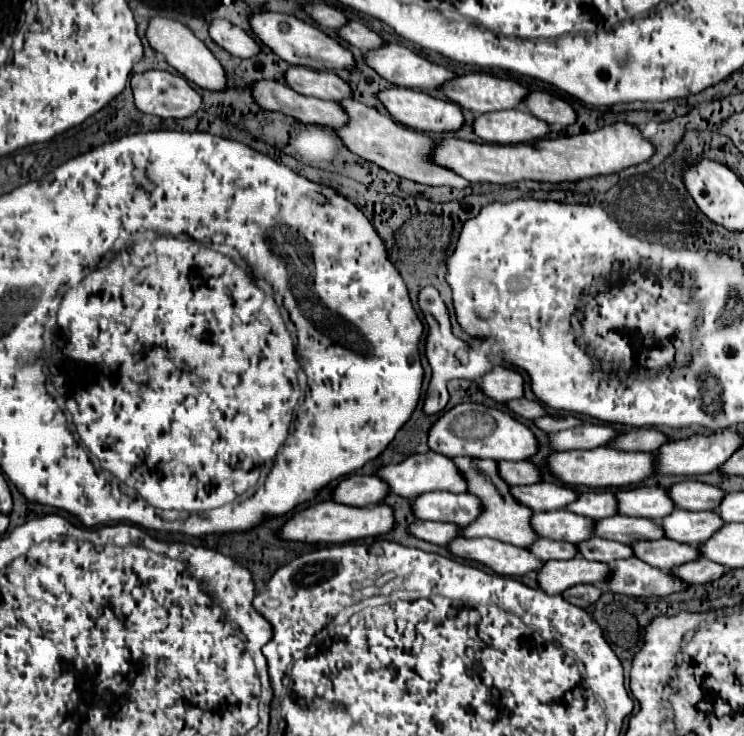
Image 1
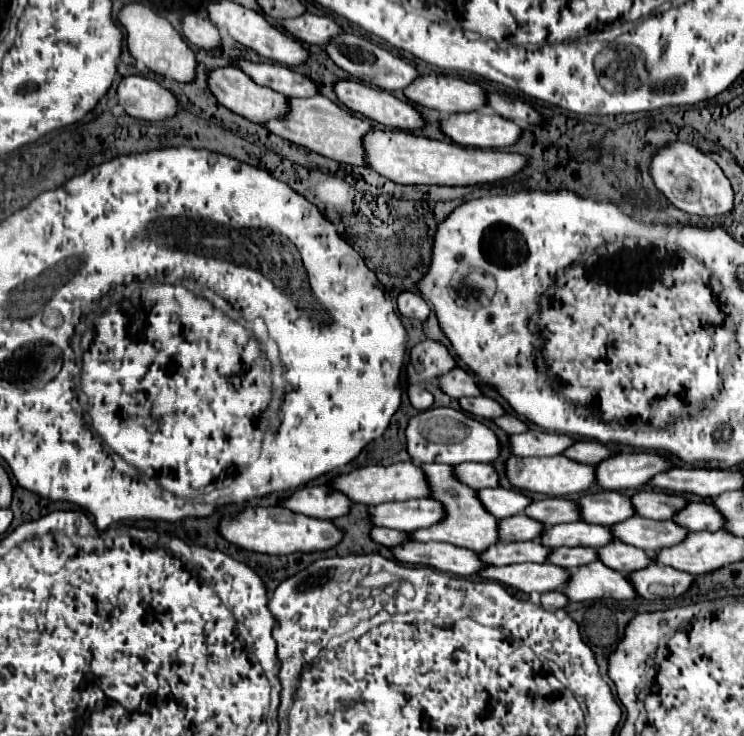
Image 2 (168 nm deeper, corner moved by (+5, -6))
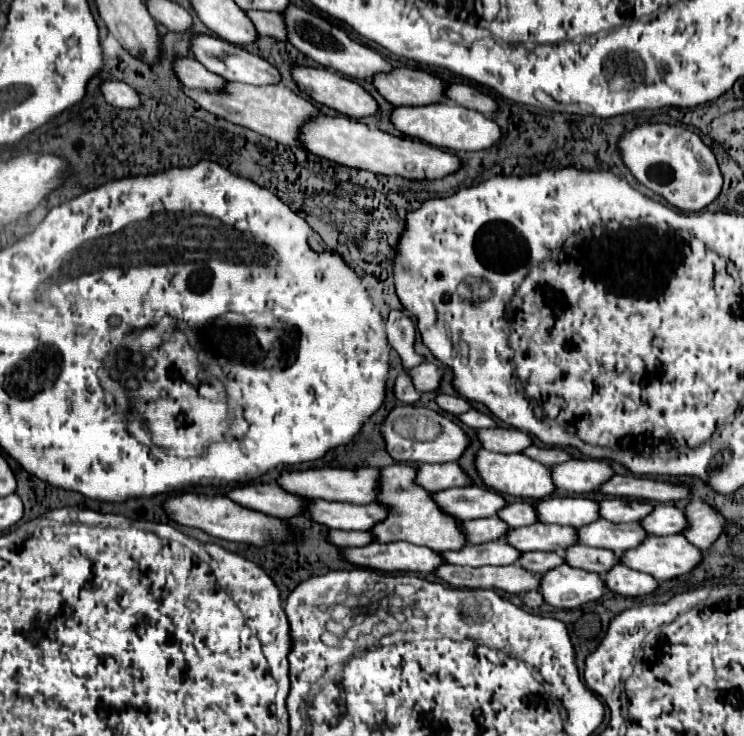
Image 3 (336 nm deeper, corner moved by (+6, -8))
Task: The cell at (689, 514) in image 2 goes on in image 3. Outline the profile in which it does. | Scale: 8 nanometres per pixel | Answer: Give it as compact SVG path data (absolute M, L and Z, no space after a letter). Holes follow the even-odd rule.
M656 504L654 510L640 520L640 526L644 528L646 534L678 534L680 528L684 528L684 512L680 512L674 506L666 504Z

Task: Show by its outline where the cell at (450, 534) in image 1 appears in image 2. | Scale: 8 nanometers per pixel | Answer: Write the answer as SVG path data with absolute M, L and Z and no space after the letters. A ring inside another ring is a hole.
M375 528L371 530L371 538L375 538L375 542L383 544L383 546L399 546L403 542L409 542L409 534L403 530L391 530L391 528Z

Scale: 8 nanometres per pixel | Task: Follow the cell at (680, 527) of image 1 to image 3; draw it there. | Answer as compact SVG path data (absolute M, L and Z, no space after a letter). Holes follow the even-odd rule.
M596 520L594 524L586 524L576 530L578 542L594 548L606 548L614 554L628 550L640 540L644 540L646 532L640 530L640 524L612 524L608 520Z

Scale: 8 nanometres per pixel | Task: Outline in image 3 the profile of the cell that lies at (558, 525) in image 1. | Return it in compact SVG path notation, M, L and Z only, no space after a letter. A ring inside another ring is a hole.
M496 516L466 520L460 524L460 528L462 528L466 542L470 542L470 544L484 544L484 542L492 542L492 540L502 540L504 532L508 532L508 526Z

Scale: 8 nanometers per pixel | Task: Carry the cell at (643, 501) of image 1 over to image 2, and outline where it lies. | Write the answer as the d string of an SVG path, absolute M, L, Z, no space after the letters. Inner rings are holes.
M599 490L577 500L581 504L581 520L615 526L635 516L635 506L629 496L615 490Z

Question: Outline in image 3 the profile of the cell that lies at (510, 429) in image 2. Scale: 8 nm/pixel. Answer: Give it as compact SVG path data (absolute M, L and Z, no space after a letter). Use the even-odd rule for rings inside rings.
M468 410L468 412L460 414L458 420L462 424L470 426L470 428L492 428L492 426L496 426L496 422L490 416L482 414L482 412L476 412L476 410Z

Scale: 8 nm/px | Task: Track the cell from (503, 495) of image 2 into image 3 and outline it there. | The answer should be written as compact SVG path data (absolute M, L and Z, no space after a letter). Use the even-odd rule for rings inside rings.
M480 486L448 488L448 490L432 494L432 500L438 504L438 508L444 514L456 520L488 518L488 516L494 516L494 512L504 508L506 504L500 494Z

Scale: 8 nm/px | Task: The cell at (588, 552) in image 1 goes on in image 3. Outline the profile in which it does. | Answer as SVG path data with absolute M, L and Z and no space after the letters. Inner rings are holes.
M524 552L518 562L518 566L526 568L528 572L534 572L534 574L544 574L548 572L550 568L556 568L560 564L564 564L564 558L556 552Z

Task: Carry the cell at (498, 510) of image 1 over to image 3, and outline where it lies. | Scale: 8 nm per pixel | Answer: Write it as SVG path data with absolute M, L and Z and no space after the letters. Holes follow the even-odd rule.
M398 462L392 466L380 468L376 502L384 504L384 508L388 510L388 516L370 530L372 538L378 542L406 540L410 544L426 546L436 552L462 548L466 544L466 540L464 540L464 534L460 532L458 520L444 516L444 512L440 512L440 508L436 508L432 494L424 492L424 488L414 484L414 476L416 476L416 468L406 466L406 464L398 464Z

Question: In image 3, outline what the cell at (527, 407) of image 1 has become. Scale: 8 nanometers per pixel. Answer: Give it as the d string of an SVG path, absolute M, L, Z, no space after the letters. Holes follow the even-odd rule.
M438 394L438 396L434 398L434 402L440 406L440 410L444 410L444 412L448 412L448 414L454 414L454 416L458 416L460 412L470 410L470 404L468 404L464 398L460 398L460 396Z

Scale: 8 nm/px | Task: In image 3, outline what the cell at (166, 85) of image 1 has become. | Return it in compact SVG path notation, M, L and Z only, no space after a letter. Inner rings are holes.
M108 80L108 82L102 82L100 84L102 88L102 96L108 104L116 106L116 108L138 108L140 104L140 94L134 92L128 84L124 82L114 82L114 80Z

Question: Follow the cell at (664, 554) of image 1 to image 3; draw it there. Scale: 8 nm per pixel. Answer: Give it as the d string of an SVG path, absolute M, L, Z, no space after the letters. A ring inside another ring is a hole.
M574 544L564 552L564 562L572 568L582 568L586 572L596 572L604 576L608 568L618 564L618 558L610 550L600 550L600 548L590 548L582 544Z

